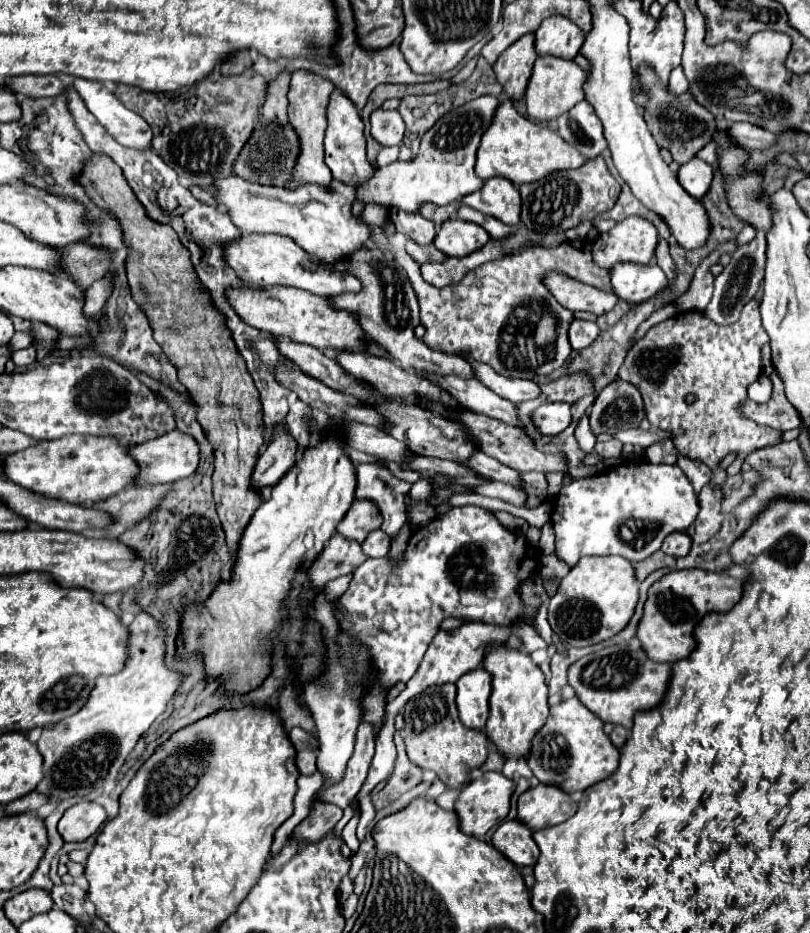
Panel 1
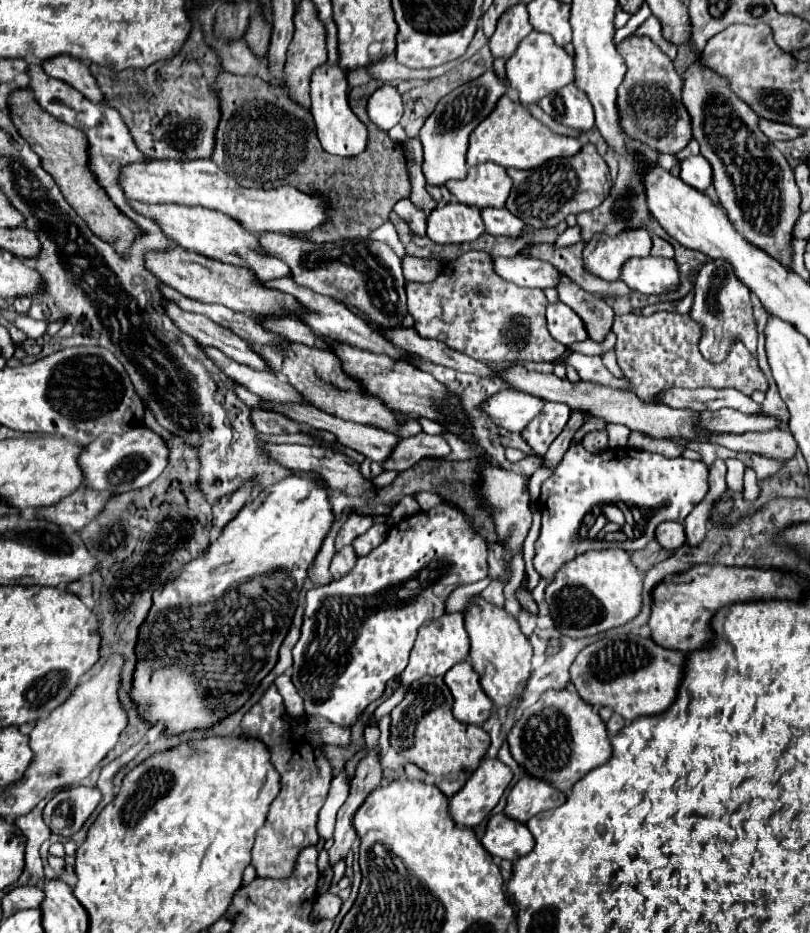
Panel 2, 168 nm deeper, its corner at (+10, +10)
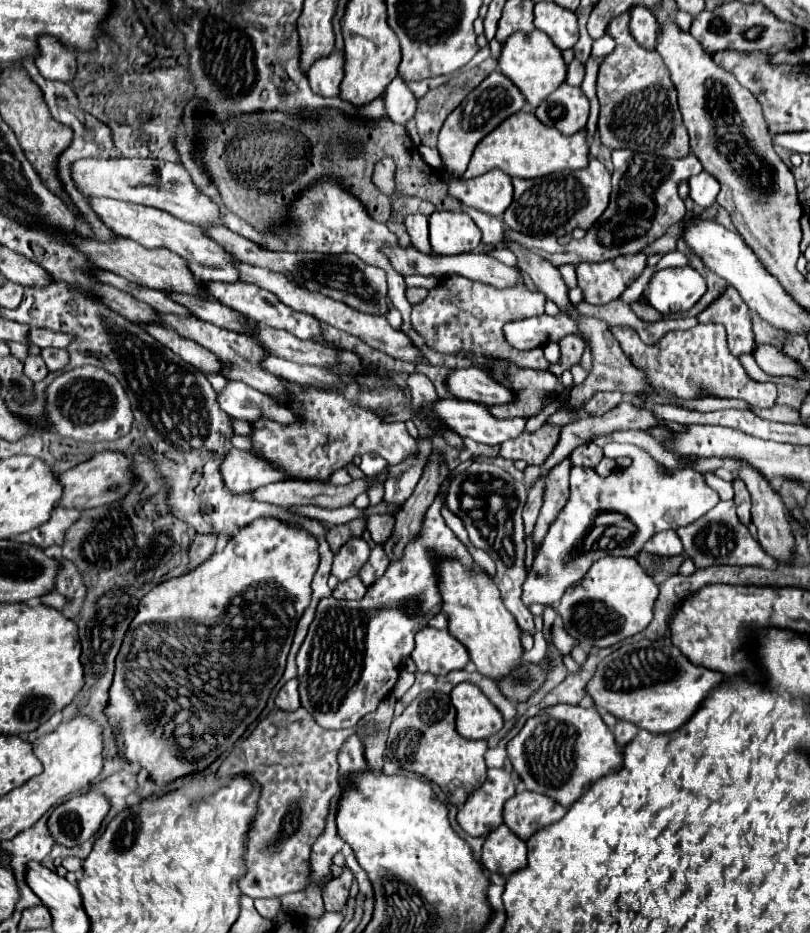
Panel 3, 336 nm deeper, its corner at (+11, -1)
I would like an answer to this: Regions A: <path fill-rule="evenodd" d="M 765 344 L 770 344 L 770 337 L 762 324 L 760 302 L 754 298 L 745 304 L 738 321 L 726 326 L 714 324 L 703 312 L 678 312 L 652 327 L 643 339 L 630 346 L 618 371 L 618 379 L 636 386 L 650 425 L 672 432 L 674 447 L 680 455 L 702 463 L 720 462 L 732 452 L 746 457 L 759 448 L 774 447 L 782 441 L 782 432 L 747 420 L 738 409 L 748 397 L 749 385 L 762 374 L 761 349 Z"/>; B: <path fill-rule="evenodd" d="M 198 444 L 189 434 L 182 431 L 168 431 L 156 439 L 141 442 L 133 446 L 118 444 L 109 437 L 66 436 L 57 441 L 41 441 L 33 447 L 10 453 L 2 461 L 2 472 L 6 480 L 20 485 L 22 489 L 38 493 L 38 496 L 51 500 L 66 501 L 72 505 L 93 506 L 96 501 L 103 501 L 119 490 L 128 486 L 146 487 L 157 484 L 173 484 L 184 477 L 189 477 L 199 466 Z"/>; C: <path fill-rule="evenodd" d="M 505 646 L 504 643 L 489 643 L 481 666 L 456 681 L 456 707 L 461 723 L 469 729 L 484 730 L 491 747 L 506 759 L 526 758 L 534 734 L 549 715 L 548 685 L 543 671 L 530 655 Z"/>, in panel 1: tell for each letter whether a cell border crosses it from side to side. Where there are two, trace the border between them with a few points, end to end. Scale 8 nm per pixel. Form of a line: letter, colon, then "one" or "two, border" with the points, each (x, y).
A: one
B: two, border (128, 446), (127, 453), (137, 466), (137, 472), (132, 480), (132, 485)
C: two, border (481, 665), (491, 676), (489, 710), (485, 730)

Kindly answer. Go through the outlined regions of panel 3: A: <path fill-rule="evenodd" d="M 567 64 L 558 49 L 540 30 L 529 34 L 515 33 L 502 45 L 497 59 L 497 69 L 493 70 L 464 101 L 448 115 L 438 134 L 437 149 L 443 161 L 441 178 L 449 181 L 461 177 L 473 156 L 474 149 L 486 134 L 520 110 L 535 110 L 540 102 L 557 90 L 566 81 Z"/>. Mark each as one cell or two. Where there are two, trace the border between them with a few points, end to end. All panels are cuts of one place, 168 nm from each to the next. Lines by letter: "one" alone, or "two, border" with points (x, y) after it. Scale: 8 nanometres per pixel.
A: two, border (497, 68), (518, 88), (525, 98), (528, 107)

